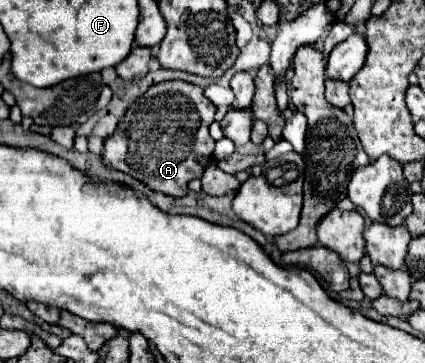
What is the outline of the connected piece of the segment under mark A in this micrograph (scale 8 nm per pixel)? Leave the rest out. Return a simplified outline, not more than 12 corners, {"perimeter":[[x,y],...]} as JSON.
{"perimeter":[[154,84],[104,138],[108,168],[184,196],[212,154],[202,88]]}

